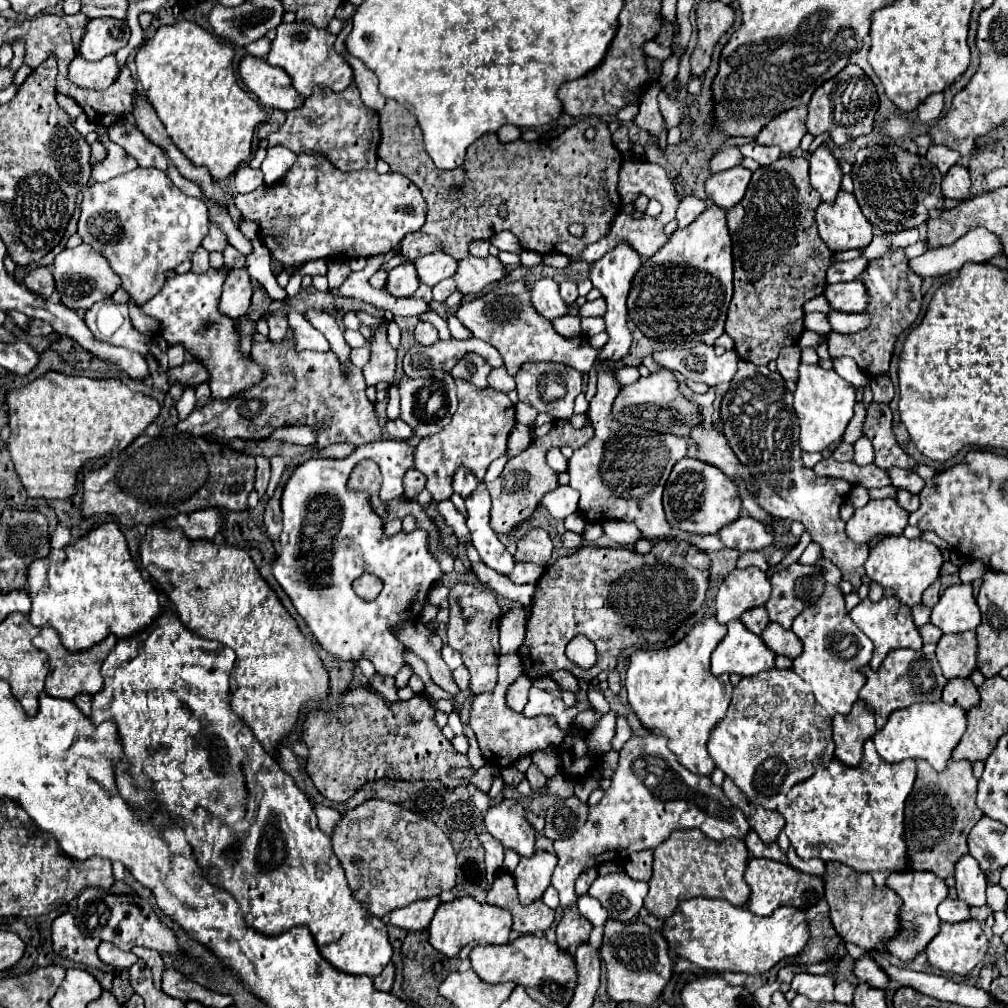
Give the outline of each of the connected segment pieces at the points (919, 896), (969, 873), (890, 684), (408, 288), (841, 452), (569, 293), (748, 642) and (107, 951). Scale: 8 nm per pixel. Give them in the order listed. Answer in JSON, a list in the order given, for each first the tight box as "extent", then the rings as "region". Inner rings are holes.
[{"extent":[884,871,948,961],"region":[[[898,871],[898,873],[892,873],[886,879],[886,887],[890,887],[902,899],[902,907],[898,911],[900,927],[898,927],[894,937],[884,941],[884,949],[890,955],[898,957],[900,961],[912,961],[918,953],[922,953],[926,949],[926,945],[940,931],[940,917],[936,915],[936,907],[946,899],[948,887],[938,875],[932,875],[928,871]]]},{"extent":[956,855,986,907],"region":[[[964,855],[956,863],[956,891],[958,899],[966,901],[970,907],[986,905],[986,875],[972,855]]]},{"extent":[860,649,948,729],"region":[[[894,649],[882,661],[878,671],[872,671],[868,667],[864,667],[862,671],[868,681],[860,689],[860,699],[864,699],[868,703],[868,707],[874,709],[878,729],[884,727],[890,713],[894,713],[896,709],[906,709],[912,703],[940,701],[942,691],[948,683],[948,679],[940,671],[936,655],[924,655],[922,651],[912,651],[912,649]],[[910,661],[912,661],[912,677],[910,677]]]},{"extent":[388,263,420,297],"region":[[[404,263],[394,267],[388,277],[388,291],[394,297],[412,297],[414,291],[420,287],[420,279],[416,275],[414,263]]]},{"extent":[834,443,854,461],"region":[[[842,443],[836,451],[834,451],[834,459],[836,461],[854,461],[854,447],[850,443]]]},{"extent":[560,281,578,305],"region":[[[562,281],[562,283],[560,283],[560,295],[562,295],[564,303],[572,305],[572,303],[578,299],[578,287],[576,287],[576,283],[572,283],[572,281]]]},{"extent":[712,621,774,677],"region":[[[732,621],[728,623],[726,637],[712,653],[712,675],[738,673],[740,677],[752,677],[772,669],[774,657],[762,637],[748,631],[740,621]]]},{"extent":[98,941,142,969],"region":[[[104,941],[98,945],[98,957],[104,963],[108,963],[108,965],[112,965],[116,969],[130,969],[134,963],[142,963],[142,959],[136,957],[134,953],[122,951],[114,943],[104,943]]]}]

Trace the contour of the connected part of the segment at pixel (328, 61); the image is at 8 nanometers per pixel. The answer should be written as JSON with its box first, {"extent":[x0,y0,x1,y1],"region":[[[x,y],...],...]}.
{"extent":[268,21,354,97],"region":[[[308,21],[282,23],[278,27],[276,39],[272,41],[268,63],[280,65],[292,77],[296,91],[304,97],[312,95],[314,87],[330,87],[332,91],[344,91],[352,83],[354,75],[346,59],[334,51],[334,41],[336,35],[328,33],[328,29],[312,27],[312,23]]]}

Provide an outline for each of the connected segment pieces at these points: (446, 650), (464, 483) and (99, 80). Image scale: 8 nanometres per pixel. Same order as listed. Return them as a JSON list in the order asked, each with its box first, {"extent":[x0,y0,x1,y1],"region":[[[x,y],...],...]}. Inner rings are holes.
[{"extent":[441,645,462,671],"region":[[[444,645],[441,650],[441,656],[444,661],[446,661],[446,665],[450,667],[450,670],[453,671],[456,667],[460,667],[462,665],[462,659],[460,659],[460,653],[454,649],[452,649],[448,645]]]},{"extent":[452,467,478,499],"region":[[[458,467],[456,469],[454,481],[452,481],[452,489],[456,493],[460,493],[466,499],[476,489],[476,485],[478,485],[478,479],[472,475],[472,471],[468,471],[468,467]]]},{"extent":[68,55,120,91],"region":[[[108,55],[100,61],[92,61],[92,63],[86,61],[84,57],[76,57],[70,63],[68,77],[78,87],[102,91],[102,89],[108,89],[116,81],[118,73],[120,73],[120,65],[114,55]]]}]

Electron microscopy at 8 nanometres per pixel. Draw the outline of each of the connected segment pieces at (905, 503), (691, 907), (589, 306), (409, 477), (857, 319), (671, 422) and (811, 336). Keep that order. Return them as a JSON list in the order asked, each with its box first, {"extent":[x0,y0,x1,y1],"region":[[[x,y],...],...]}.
[{"extent":[896,489,920,511],"region":[[[900,489],[898,491],[898,497],[896,497],[896,501],[898,501],[898,505],[900,507],[904,507],[906,511],[916,511],[918,507],[920,507],[920,499],[918,499],[918,495],[912,495],[912,493],[908,493],[908,491],[904,491],[904,489]]]},{"extent":[662,899,808,975],"region":[[[724,899],[684,901],[662,925],[662,935],[672,955],[684,957],[704,969],[746,975],[766,973],[778,961],[798,955],[808,941],[808,933],[804,911],[780,907],[772,917],[758,917],[746,907],[736,907]]]},{"extent":[578,299,606,319],"region":[[[596,299],[596,301],[586,301],[580,309],[578,309],[578,317],[584,319],[584,317],[602,317],[606,311],[606,303],[604,299]]]},{"extent":[404,469,426,499],"region":[[[410,469],[404,477],[404,497],[412,499],[414,495],[418,495],[424,489],[424,485],[426,485],[426,477],[420,471]]]},{"extent":[828,311,868,333],"region":[[[830,311],[828,321],[832,325],[832,331],[838,333],[856,333],[864,327],[868,327],[868,313],[840,313]]]},{"extent":[612,371,702,437],"region":[[[656,371],[650,377],[640,377],[634,385],[622,387],[614,401],[612,415],[620,423],[654,429],[658,433],[670,433],[676,437],[690,437],[692,427],[702,423],[702,407],[678,391],[678,381],[670,371]]]},{"extent":[798,331,826,349],"region":[[[804,331],[800,341],[798,341],[798,347],[804,349],[804,347],[812,347],[812,349],[818,349],[822,343],[826,343],[826,335],[820,335],[820,333],[814,333],[814,331]]]}]

